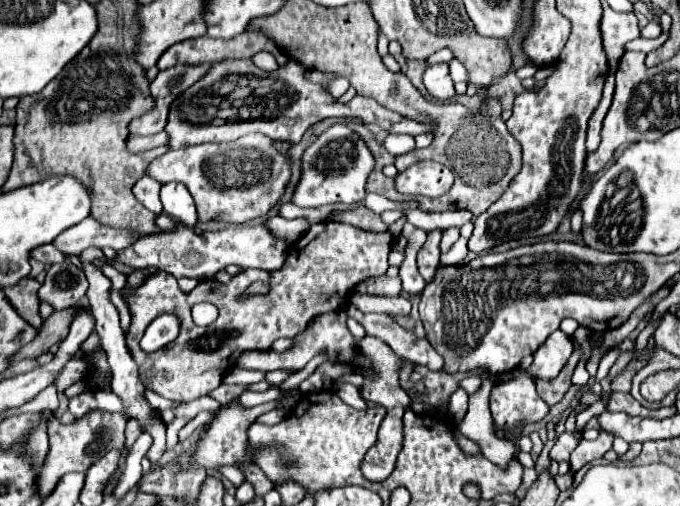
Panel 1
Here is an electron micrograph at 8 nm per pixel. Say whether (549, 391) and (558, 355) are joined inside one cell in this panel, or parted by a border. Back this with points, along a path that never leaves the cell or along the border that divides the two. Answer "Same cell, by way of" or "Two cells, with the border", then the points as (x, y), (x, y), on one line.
Two cells, with the border (535, 381), (549, 381), (557, 378), (565, 364), (569, 361), (569, 358), (573, 355), (575, 344)

